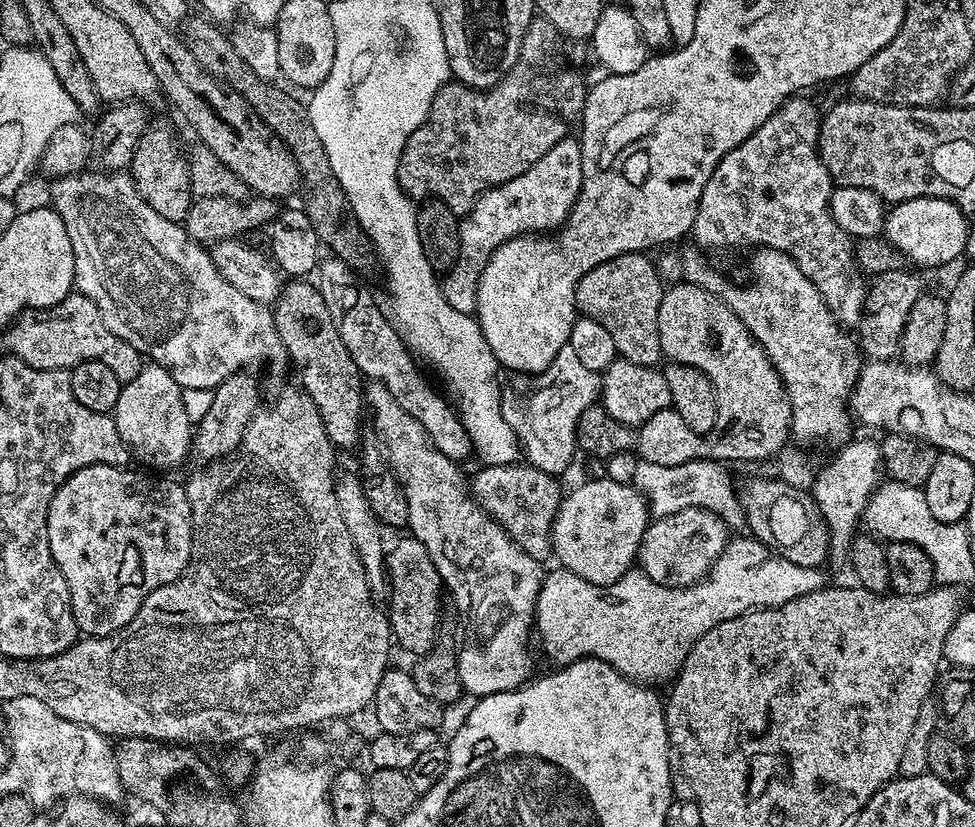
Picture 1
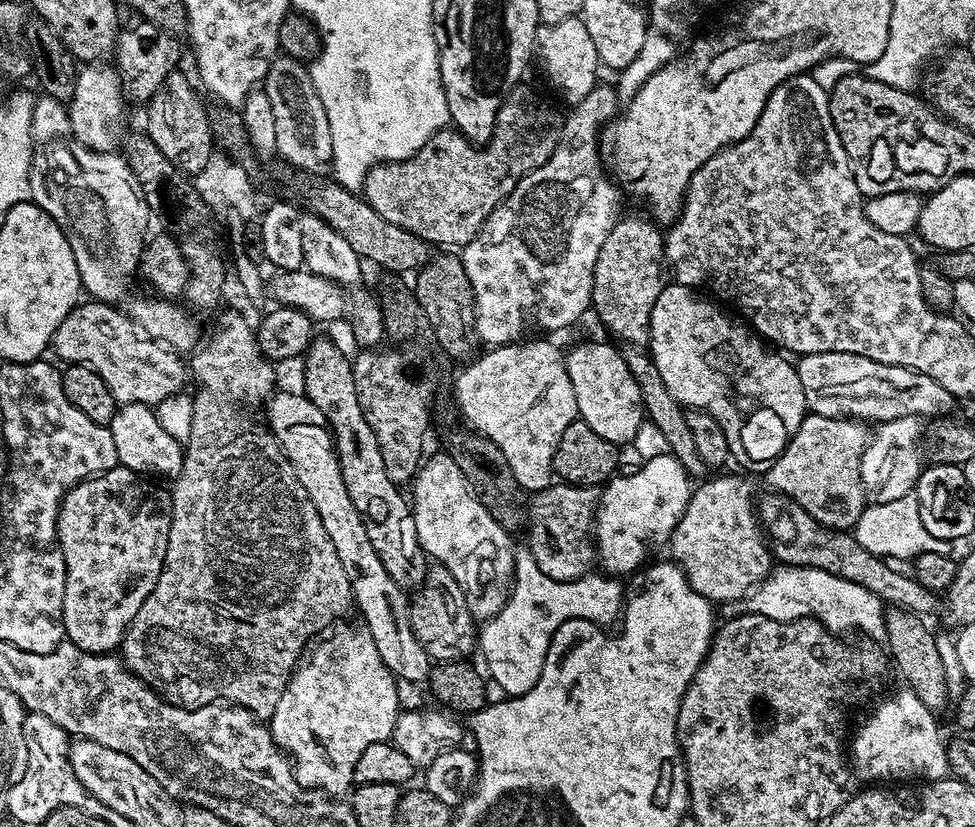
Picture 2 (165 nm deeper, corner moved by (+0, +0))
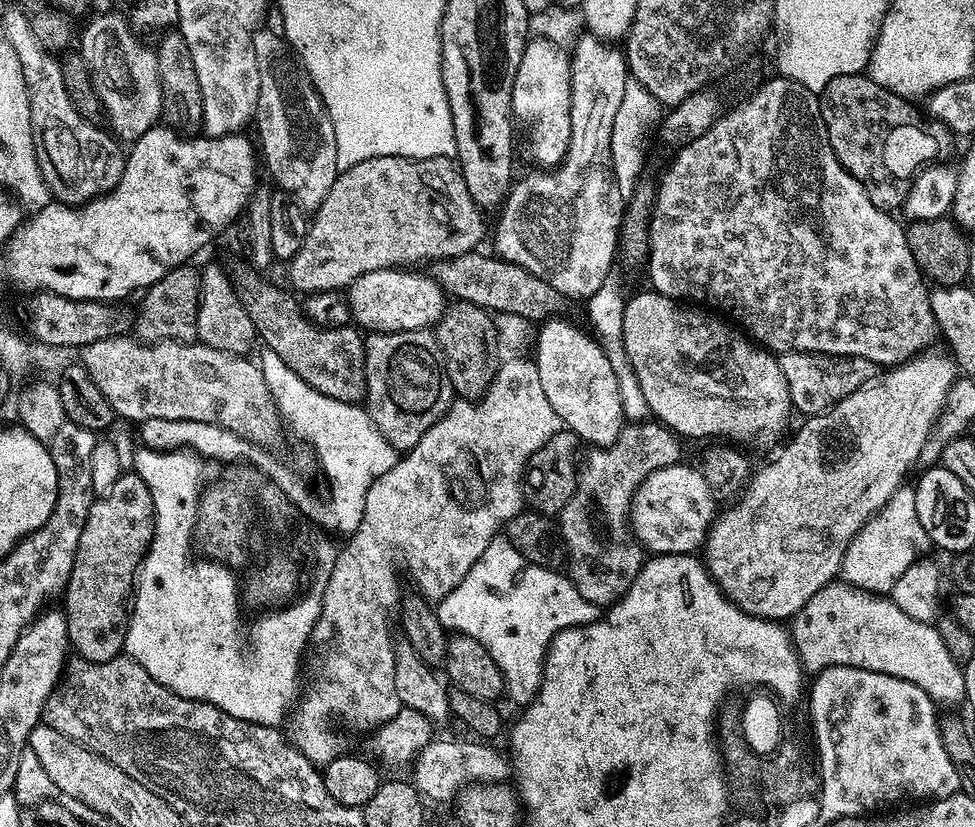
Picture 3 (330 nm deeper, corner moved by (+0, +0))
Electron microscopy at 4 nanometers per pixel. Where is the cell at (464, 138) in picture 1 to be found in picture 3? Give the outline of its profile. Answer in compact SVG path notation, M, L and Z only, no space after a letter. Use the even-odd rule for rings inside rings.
M405 156L366 158L366 162L358 162L358 166L343 169L334 186L330 186L330 194L326 194L316 207L302 250L298 250L287 265L288 280L300 294L344 290L357 277L370 271L399 269L412 266L418 260L431 262L445 256L461 256L481 247L484 216L470 196L470 190L466 190L466 182L455 159L447 156L425 160L411 160Z

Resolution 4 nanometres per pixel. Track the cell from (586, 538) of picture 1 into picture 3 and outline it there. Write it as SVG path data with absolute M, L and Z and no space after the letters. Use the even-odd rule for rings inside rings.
M677 462L654 470L654 474L650 474L640 483L632 498L632 505L628 510L630 531L640 541L640 547L649 553L662 556L673 556L679 552L695 553L703 545L713 519L717 515L718 507L716 508L715 502L712 501L714 493L706 482L706 478L702 478L699 467L692 465L691 468L690 465L684 463Z

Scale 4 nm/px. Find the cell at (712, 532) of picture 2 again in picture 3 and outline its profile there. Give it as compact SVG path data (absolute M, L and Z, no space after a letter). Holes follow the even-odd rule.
M928 350L918 356L913 356L911 360L904 364L898 364L887 369L885 374L877 374L872 380L867 380L854 394L842 398L826 412L821 412L819 416L809 416L803 422L804 425L796 432L796 437L779 449L780 453L769 462L765 468L760 468L751 473L746 487L739 493L738 499L728 509L721 511L713 519L712 526L708 530L702 545L702 563L708 569L708 575L716 584L717 588L724 593L724 597L740 607L741 612L748 616L754 616L761 620L775 620L777 622L787 621L818 594L818 590L825 588L827 584L833 583L841 575L840 563L844 560L844 555L848 549L848 544L852 538L862 530L862 526L870 519L878 509L886 506L886 502L896 493L896 489L905 483L904 474L909 470L911 464L917 463L920 451L928 435L932 430L932 425L944 411L944 399L950 390L950 386L958 378L957 364L951 355L939 356L936 350Z

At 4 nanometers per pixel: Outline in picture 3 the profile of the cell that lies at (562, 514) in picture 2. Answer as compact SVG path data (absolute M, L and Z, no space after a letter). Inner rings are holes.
M659 422L629 423L612 445L593 451L588 465L585 468L583 465L578 476L576 493L558 513L558 532L566 549L566 575L578 594L582 594L582 598L601 606L611 606L624 595L624 591L633 584L634 578L638 578L644 567L646 552L630 531L628 510L638 486L647 476L654 474L654 470L670 466L681 459L679 443L681 441L676 433Z

